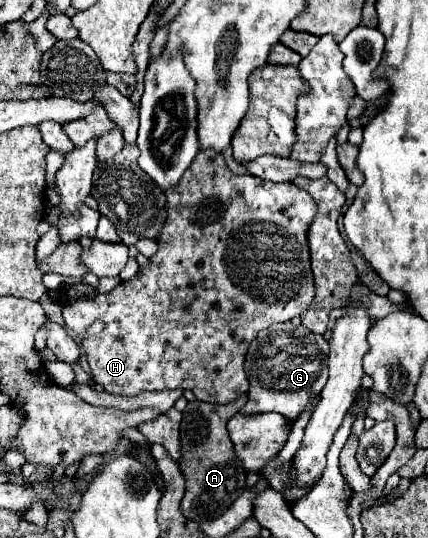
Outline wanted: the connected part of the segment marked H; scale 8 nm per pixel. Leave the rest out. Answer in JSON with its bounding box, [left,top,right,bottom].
[63,149,317,403]

